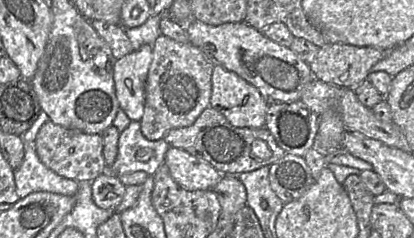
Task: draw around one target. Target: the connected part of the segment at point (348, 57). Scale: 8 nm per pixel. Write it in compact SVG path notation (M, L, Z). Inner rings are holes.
M335 43L321 47L310 65L314 79L354 89L391 50Z

